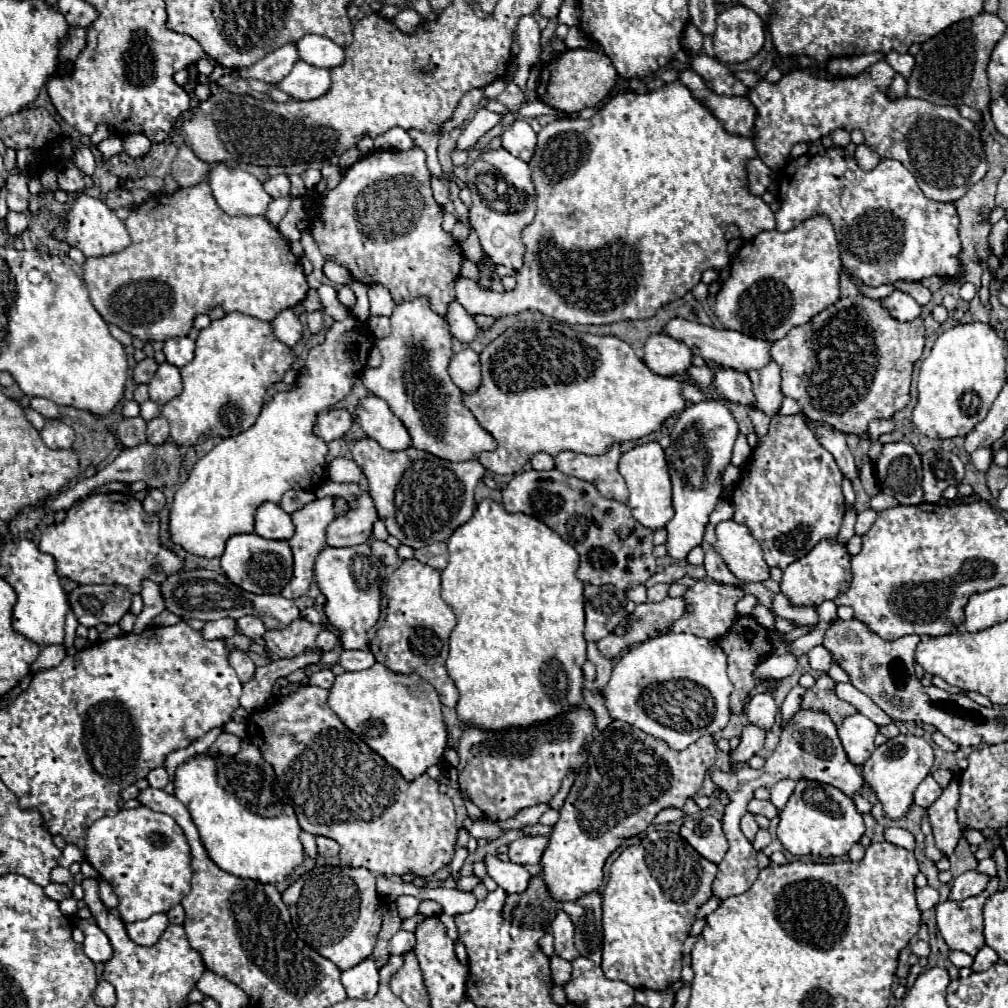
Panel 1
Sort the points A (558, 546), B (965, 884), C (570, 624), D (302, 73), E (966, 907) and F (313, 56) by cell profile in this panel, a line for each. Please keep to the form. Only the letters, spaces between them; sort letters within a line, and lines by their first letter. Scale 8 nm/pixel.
A C
B
D
E
F

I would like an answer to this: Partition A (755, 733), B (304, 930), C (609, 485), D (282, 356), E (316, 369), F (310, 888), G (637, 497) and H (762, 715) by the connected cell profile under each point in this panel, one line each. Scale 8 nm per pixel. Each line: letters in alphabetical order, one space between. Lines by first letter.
A
B F
C
D
E
G
H

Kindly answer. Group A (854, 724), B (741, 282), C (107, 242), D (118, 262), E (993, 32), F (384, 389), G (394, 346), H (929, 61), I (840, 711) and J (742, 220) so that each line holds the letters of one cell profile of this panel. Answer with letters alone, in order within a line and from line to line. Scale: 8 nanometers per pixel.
A
B
C
D
E H
F G
I
J

